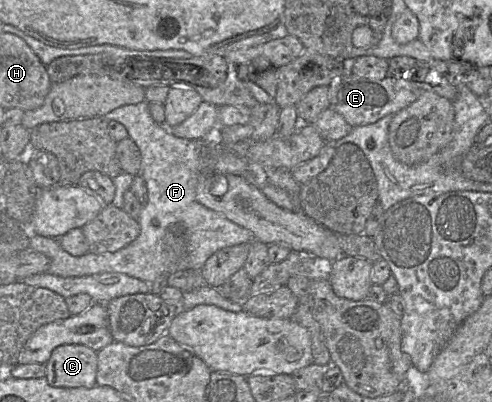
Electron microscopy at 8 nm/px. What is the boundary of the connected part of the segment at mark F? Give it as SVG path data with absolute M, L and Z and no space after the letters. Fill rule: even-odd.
M143 100L139 103L135 104L128 104L128 105L123 105L120 107L117 107L107 113L105 116L103 116L107 121L117 121L121 123L127 130L128 132L128 137L131 138L137 147L140 150L141 153L141 171L140 171L140 176L142 176L143 180L145 181L146 187L147 187L147 192L148 192L148 201L145 206L141 207L141 212L138 220L136 220L140 226L140 233L138 237L128 246L125 248L114 252L114 253L103 253L103 254L92 254L92 253L86 253L82 256L75 257L67 253L59 244L58 240L55 238L50 238L50 237L45 237L37 234L31 234L30 232L30 249L39 253L44 254L47 256L50 260L50 266L49 269L47 270L47 273L60 276L60 277L82 277L82 276L88 276L88 275L93 275L97 273L106 273L106 272L117 272L117 273L124 273L130 277L134 277L137 279L140 279L142 281L146 281L147 283L153 284L156 279L161 276L161 275L167 275L167 267L165 265L165 251L163 250L163 240L165 235L167 234L168 231L170 231L173 228L180 228L182 235L185 238L186 241L186 247L187 247L187 257L189 260L189 268L187 270L201 270L201 268L204 266L205 262L217 251L230 247L230 246L235 246L238 244L242 243L250 243L251 241L255 240L253 237L252 232L244 228L242 226L237 225L236 223L230 221L229 219L225 218L225 216L221 213L218 213L214 210L211 210L204 205L200 204L196 200L196 186L198 183L199 175L203 170L207 169L213 169L214 171L221 172L221 173L230 173L234 174L237 176L244 176L246 179L250 179L251 177L256 177L256 173L254 170L254 166L260 166L260 165L253 165L250 163L248 160L245 158L239 157L236 154L234 154L231 151L228 151L227 149L223 148L222 146L218 146L213 140L213 137L209 137L209 139L185 139L185 138L180 138L176 137L171 133L168 127L165 125L160 125L154 121L152 118L150 112L149 112L149 102L146 100Z

